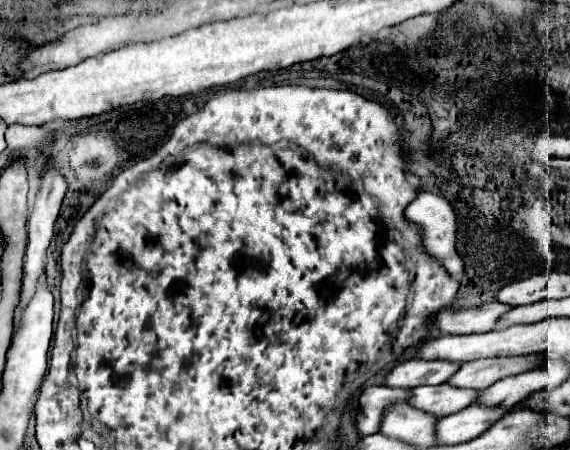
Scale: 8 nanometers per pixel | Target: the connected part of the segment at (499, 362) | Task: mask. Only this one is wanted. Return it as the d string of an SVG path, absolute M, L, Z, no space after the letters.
M531 353L527 357L495 357L495 359L477 359L463 363L461 369L449 379L453 387L465 387L465 389L487 389L487 385L493 385L501 377L511 377L525 373L539 361L539 357L545 357L545 353Z

